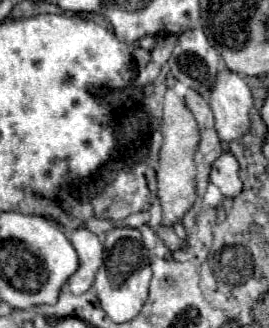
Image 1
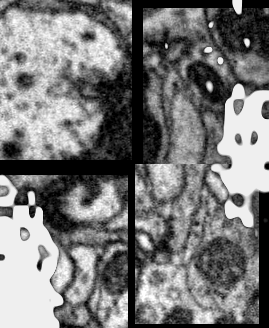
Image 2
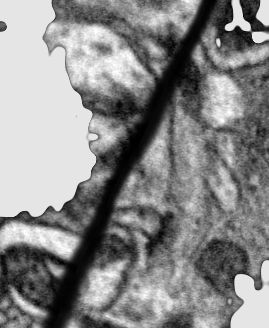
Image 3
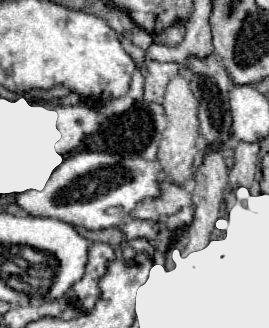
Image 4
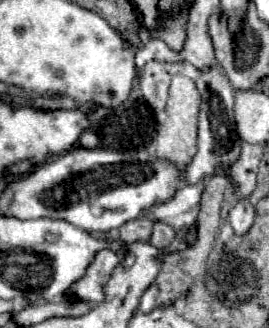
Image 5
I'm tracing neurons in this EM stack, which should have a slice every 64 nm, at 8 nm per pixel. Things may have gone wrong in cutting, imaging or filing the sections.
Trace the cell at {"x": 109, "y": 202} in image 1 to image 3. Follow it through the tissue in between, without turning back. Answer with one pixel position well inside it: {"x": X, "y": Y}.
{"x": 139, "y": 192}

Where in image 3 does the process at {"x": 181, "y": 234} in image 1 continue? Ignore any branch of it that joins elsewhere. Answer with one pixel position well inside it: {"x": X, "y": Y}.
{"x": 137, "y": 220}

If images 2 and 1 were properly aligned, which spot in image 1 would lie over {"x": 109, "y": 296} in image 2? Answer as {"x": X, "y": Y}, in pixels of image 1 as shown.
{"x": 116, "y": 285}

